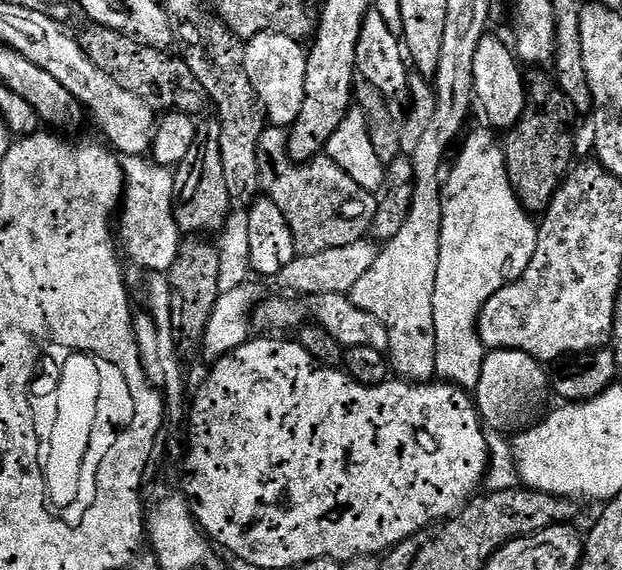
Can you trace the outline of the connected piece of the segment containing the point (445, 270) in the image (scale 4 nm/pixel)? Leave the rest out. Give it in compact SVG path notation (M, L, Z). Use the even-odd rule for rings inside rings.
M488 133L469 135L452 174L449 177L447 174L443 182L440 258L438 279L434 279L436 377L441 382L469 391L474 391L478 387L478 379L482 379L482 363L486 356L484 344L476 330L476 321L480 318L482 307L490 299L490 295L502 291L504 285L514 283L524 274L536 250L538 228L537 222L516 197L514 187L508 178L503 148L491 137L493 134Z

